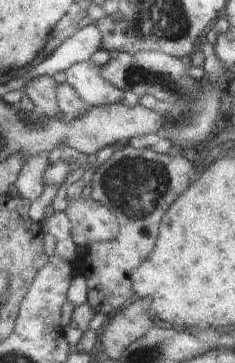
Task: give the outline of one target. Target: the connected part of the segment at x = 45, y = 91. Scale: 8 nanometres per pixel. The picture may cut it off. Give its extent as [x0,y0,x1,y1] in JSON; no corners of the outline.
[24,75,62,117]

